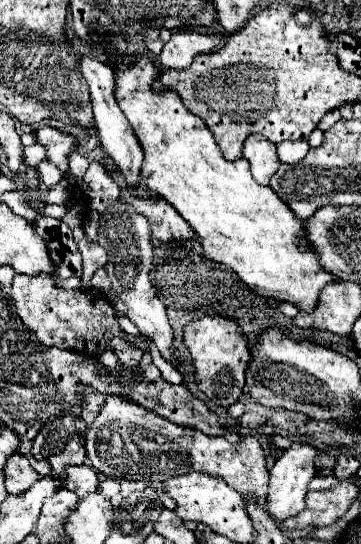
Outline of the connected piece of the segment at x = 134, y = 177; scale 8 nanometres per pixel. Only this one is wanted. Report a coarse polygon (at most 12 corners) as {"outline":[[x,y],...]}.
{"outline":[[90,56],[90,86],[102,148],[138,188],[140,144],[114,100],[114,72]]}

